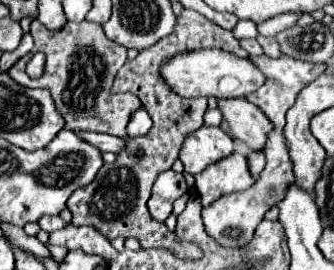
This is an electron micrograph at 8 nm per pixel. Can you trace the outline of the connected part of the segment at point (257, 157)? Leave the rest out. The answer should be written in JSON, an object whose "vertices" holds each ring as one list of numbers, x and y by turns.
{"vertices":[[263,151,251,152,248,154,248,164,253,178,258,178,258,176,260,176,260,172,262,172,266,164,265,155,262,154,264,154]]}

